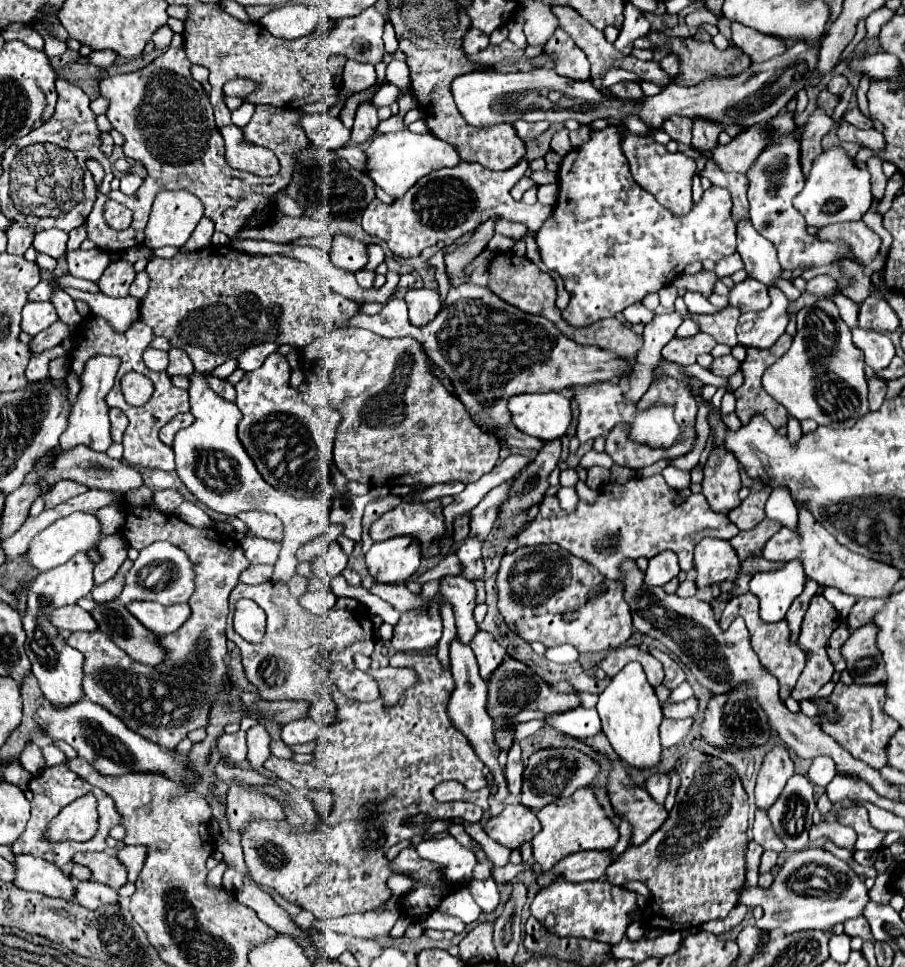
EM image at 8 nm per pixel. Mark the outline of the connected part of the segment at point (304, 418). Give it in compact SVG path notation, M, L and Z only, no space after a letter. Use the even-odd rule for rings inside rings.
M271 354L261 368L247 372L237 390L237 408L243 418L239 420L239 440L247 454L255 462L261 476L291 496L319 496L327 488L327 496L333 498L331 522L343 526L343 536L353 542L361 542L361 518L365 506L375 496L385 496L389 488L371 488L365 496L349 496L347 480L333 466L333 438L337 436L337 426L341 424L341 412L333 408L315 408L303 400L303 394L289 384L291 366L285 356ZM347 494L347 500L343 498Z

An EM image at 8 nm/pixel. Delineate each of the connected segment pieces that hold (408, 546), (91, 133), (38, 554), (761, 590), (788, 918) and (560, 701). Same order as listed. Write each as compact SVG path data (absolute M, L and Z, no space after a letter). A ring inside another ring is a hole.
M407 536L391 538L387 542L375 542L371 550L365 554L365 562L367 562L369 574L377 584L405 584L419 568L421 548L413 538L407 538Z
M59 80L59 86L57 86L57 94L59 94L59 100L57 100L57 108L55 108L55 114L49 122L43 122L41 126L55 126L55 144L57 146L65 146L67 150L73 150L75 158L79 158L79 166L83 164L85 166L85 160L87 158L95 158L99 160L103 166L105 166L105 180L101 184L101 192L103 194L109 194L111 188L109 188L109 182L111 182L111 162L109 158L103 156L103 152L99 150L101 146L101 130L97 128L97 122L95 122L95 114L91 112L89 108L89 96L77 88L77 86L71 86L67 80Z
M75 512L71 516L65 516L65 518L59 518L55 520L51 526L47 526L45 530L41 530L29 544L29 550L27 550L27 562L37 568L39 572L43 570L51 570L63 562L67 562L73 554L77 552L87 552L91 550L93 546L99 544L101 540L101 526L99 526L99 520L89 514L89 512Z
M799 560L777 570L759 572L749 582L751 592L759 598L759 616L765 622L779 622L797 596L805 590L805 574Z
M807 848L807 850L799 850L793 852L781 866L777 878L773 880L773 884L769 888L759 888L759 886L749 886L749 882L743 884L743 888L739 890L739 902L747 908L755 908L761 906L765 916L761 920L757 920L757 926L763 930L783 930L785 934L793 934L799 930L831 930L835 924L843 924L849 918L857 918L861 916L865 904L869 902L869 892L865 888L865 884L859 880L859 876L837 856L833 856L831 852L823 850L823 848ZM807 864L819 864L819 866L827 866L829 870L837 870L841 874L841 882L839 882L839 892L835 892L835 898L821 898L821 896L809 896L809 894L797 894L789 888L789 878L801 870L801 866Z
M515 658L503 660L503 664L489 678L487 688L489 688L489 714L497 726L497 744L501 750L509 750L513 742L513 732L507 726L509 716L519 714L521 710L541 710L545 714L561 714L581 706L581 698L575 692L557 692L549 688L547 682L543 682L537 674L533 674L533 670L529 670L523 662Z

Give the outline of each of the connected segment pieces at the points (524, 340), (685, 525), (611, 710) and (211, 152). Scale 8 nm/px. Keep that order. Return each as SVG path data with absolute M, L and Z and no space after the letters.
M471 282L451 288L447 306L423 328L411 326L407 304L399 298L391 298L375 316L357 314L351 318L351 324L377 332L383 338L417 338L427 356L451 378L459 400L483 430L511 424L507 402L515 394L559 392L577 384L625 376L625 360L617 358L617 354L597 350L597 346L579 346L565 338L547 318L535 318Z
M661 474L651 478L631 478L625 484L609 482L599 490L595 502L579 500L573 512L565 512L555 496L545 496L535 520L517 536L517 546L559 544L569 554L583 558L595 566L609 580L617 580L621 574L621 562L625 558L653 558L663 550L673 550L679 556L679 566L685 572L693 572L693 548L707 536L731 540L739 534L737 526L725 516L709 508L703 494L691 494L685 504L673 504L675 490L667 486Z
M629 662L617 676L613 676L605 692L599 694L597 712L603 722L603 732L621 760L639 770L655 768L661 762L663 748L659 742L659 724L663 720L663 712L643 668L637 662Z
M169 48L147 68L123 74L123 78L117 78L117 82L101 82L101 96L111 100L107 118L111 120L113 128L125 136L125 156L143 162L147 170L147 178L133 196L127 196L121 190L113 190L109 194L111 200L117 200L133 210L133 224L129 230L89 232L89 220L85 222L87 238L93 240L103 252L121 252L143 244L151 204L155 194L163 190L193 192L205 204L205 214L215 222L215 230L227 234L229 238L235 238L247 226L265 226L275 210L275 204L271 202L273 194L291 182L291 174L297 164L297 150L309 146L309 140L297 126L297 120L303 116L301 112L261 104L255 108L251 122L243 128L243 138L249 144L273 150L279 158L281 172L271 178L259 178L229 168L225 160L225 142L215 126L209 96L203 86L191 78L189 68L191 62L185 58L185 50Z

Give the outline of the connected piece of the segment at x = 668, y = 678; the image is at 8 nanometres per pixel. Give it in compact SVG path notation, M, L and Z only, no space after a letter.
M649 648L649 654L663 662L663 668L665 668L665 680L663 680L663 684L665 684L669 690L677 688L677 686L685 680L685 672L681 670L681 666L679 666L671 656L667 656L665 652L661 652L661 650L657 650L657 648Z

